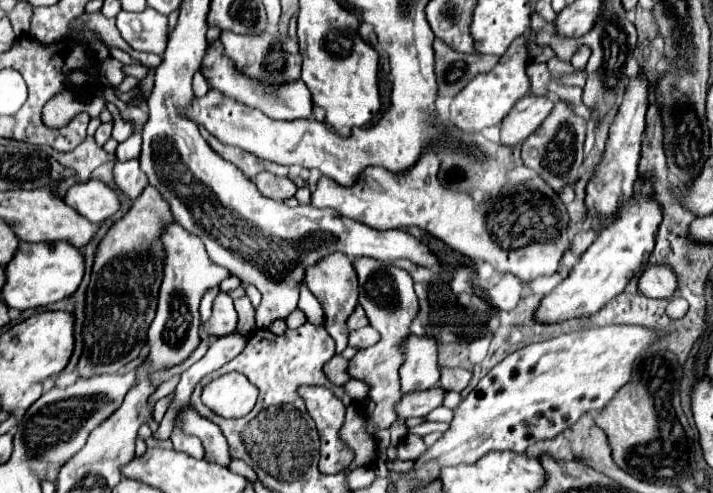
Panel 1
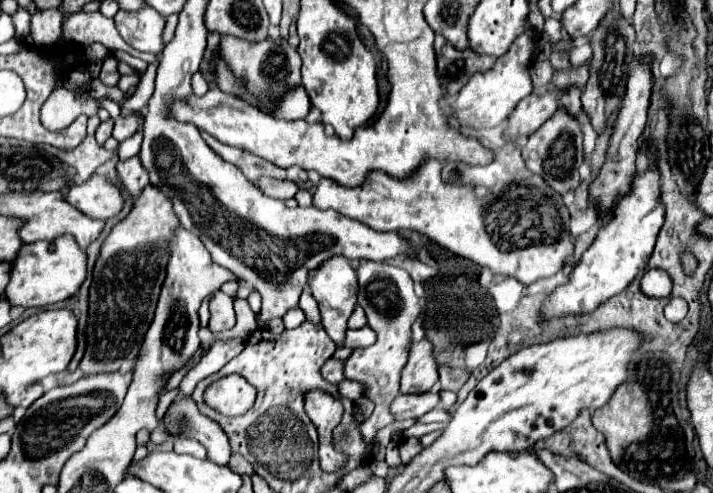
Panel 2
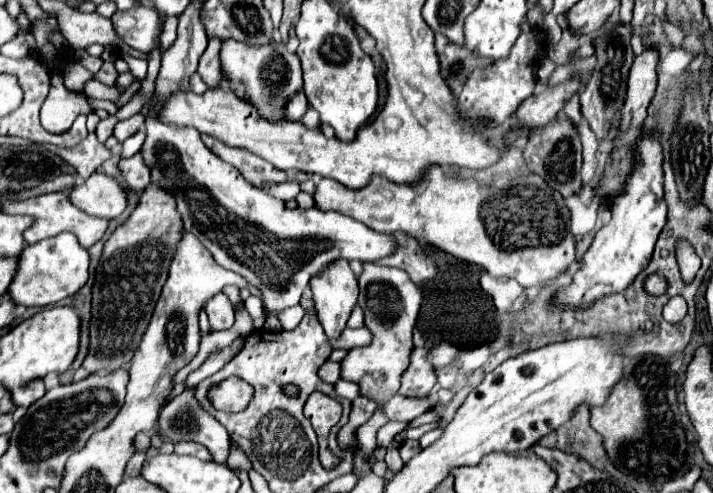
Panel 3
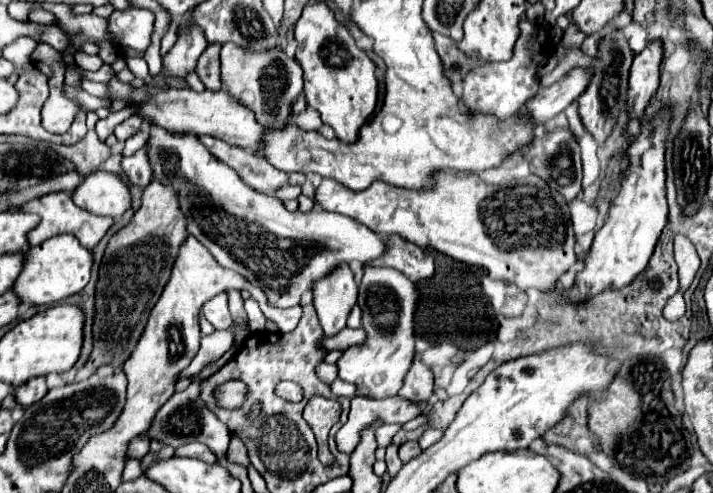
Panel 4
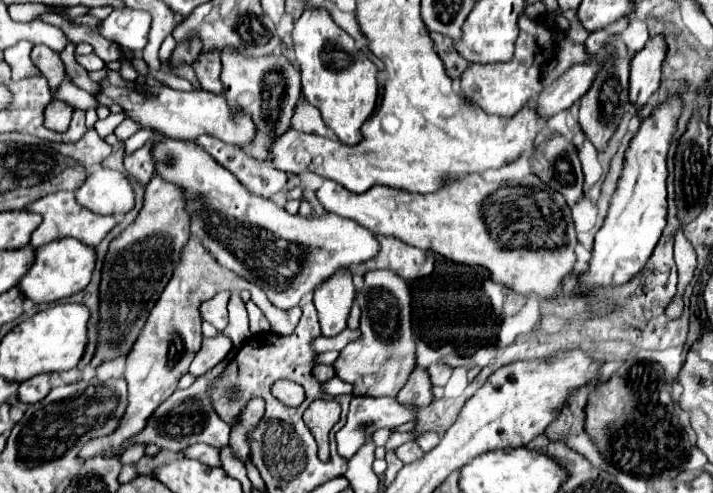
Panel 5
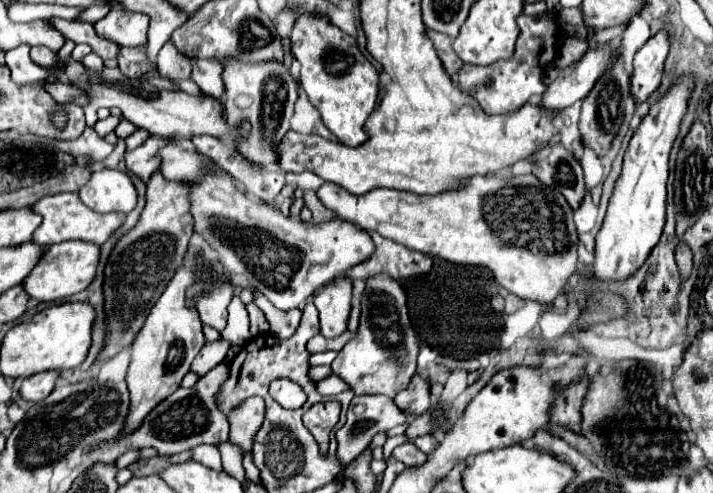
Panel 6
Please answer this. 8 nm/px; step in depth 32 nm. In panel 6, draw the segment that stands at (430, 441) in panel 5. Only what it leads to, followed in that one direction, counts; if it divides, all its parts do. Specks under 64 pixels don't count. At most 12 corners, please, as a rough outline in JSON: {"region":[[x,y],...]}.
{"region":[[434,434],[416,438],[416,444],[424,454],[430,454],[438,438]]}

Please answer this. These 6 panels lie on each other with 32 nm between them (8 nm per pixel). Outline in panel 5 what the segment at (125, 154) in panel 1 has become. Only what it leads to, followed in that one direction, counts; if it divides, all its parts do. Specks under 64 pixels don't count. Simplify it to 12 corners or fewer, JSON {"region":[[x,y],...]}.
{"region":[[140,128],[134,136],[124,142],[126,154],[142,148],[152,132]]}

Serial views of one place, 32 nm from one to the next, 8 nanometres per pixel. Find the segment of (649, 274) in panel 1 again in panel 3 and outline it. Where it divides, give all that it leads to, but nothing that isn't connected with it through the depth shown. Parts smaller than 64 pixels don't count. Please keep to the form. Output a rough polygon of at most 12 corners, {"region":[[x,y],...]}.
{"region":[[656,272],[646,276],[644,290],[652,296],[666,292],[666,280]]}

